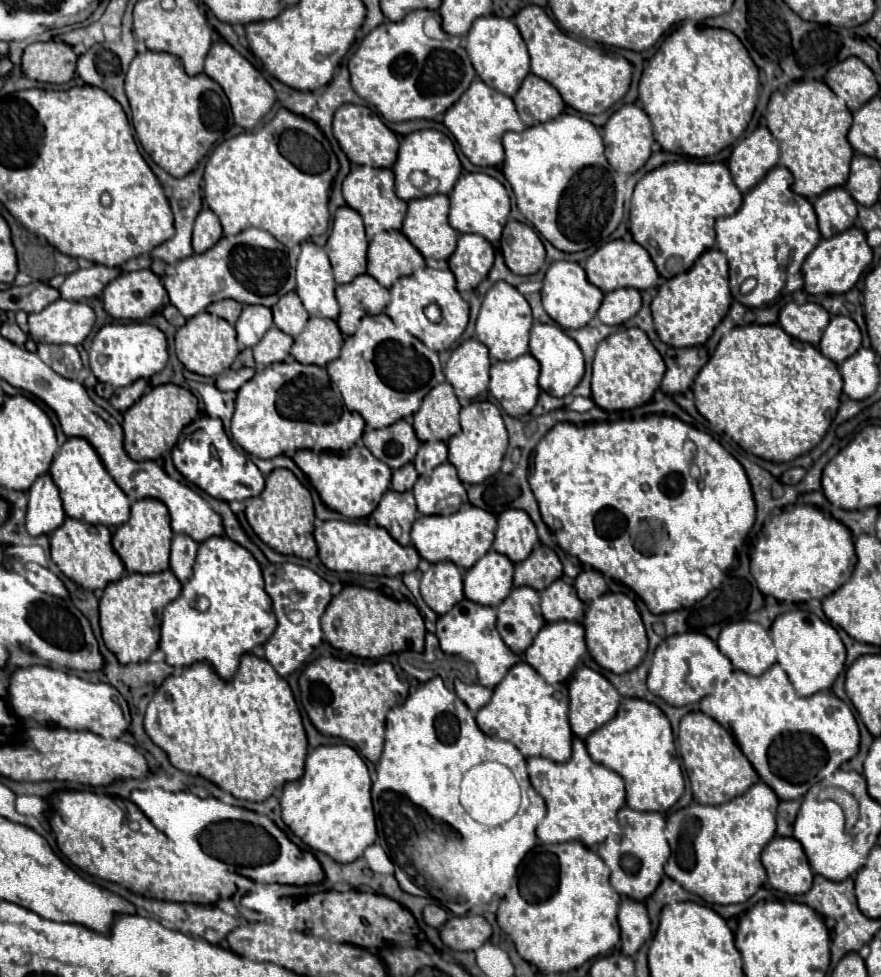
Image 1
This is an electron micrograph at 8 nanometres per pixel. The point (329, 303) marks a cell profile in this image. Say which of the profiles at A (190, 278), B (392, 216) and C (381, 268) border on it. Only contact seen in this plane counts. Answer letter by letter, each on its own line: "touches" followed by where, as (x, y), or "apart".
A: touches (294, 277)
B: apart
C: apart

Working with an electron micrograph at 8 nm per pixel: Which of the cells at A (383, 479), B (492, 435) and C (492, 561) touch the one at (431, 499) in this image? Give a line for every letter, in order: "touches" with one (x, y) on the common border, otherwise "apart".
A: apart
B: touches (456, 472)
C: apart

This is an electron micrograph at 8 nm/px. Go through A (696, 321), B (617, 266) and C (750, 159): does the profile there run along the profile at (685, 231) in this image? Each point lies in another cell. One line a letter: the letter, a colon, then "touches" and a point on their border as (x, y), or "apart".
A: touches (695, 261)
B: touches (649, 256)
C: touches (733, 179)

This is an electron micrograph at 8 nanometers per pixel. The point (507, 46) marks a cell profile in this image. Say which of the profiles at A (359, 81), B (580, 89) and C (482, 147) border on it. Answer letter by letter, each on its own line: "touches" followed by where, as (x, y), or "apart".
A: touches (469, 58)
B: touches (524, 41)
C: touches (493, 87)

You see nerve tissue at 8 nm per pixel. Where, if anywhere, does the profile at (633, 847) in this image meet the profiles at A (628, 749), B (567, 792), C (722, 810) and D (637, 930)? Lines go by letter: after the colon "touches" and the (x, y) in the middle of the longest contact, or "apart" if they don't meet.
A: touches (645, 810)
B: touches (605, 837)
C: touches (668, 843)
D: touches (633, 898)

